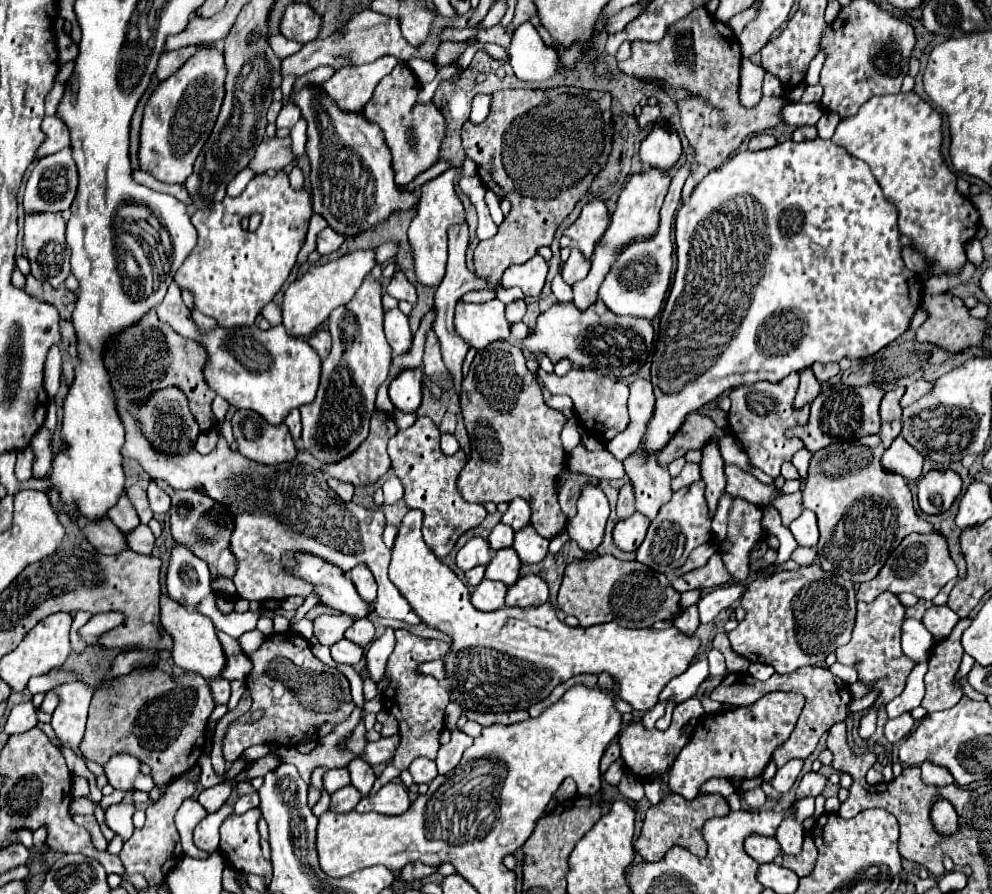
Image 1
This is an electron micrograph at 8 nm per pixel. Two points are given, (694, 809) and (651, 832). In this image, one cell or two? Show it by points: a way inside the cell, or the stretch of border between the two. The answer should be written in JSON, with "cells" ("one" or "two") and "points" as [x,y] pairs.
{"cells":"one","points":[[653,829]]}

